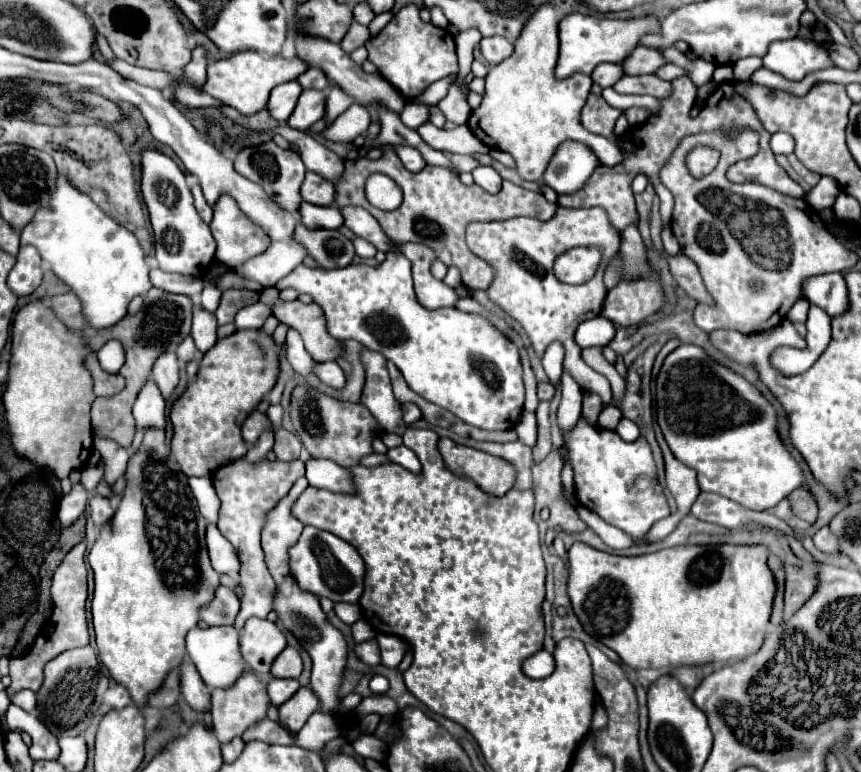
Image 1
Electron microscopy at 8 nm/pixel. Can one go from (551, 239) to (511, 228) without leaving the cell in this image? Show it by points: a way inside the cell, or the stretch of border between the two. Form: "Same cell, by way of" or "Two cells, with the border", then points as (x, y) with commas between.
Same cell, by way of (529, 243)

